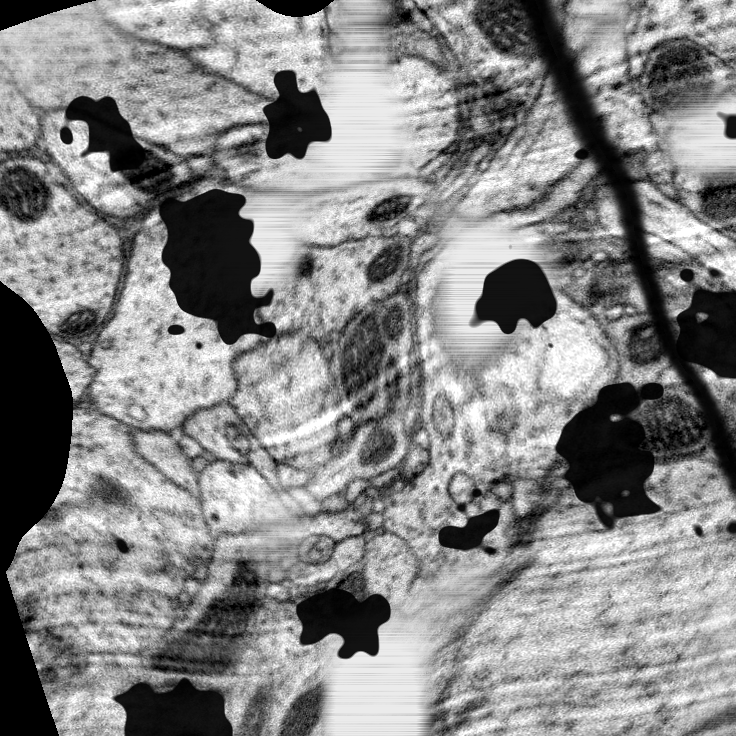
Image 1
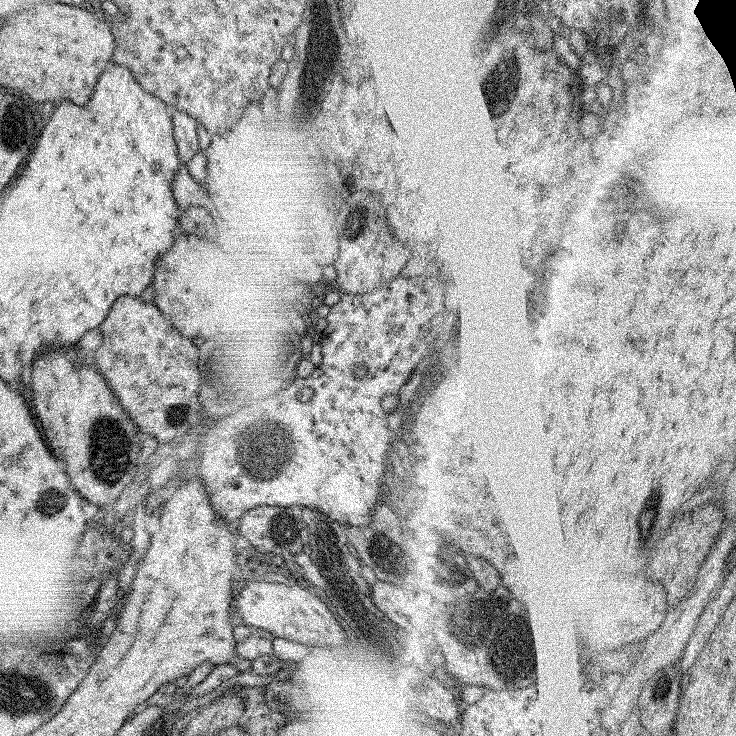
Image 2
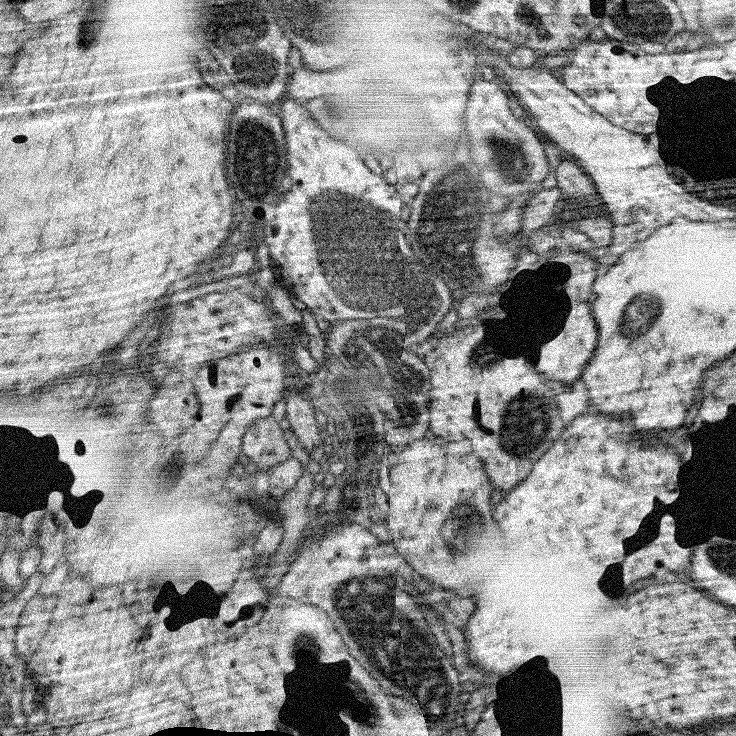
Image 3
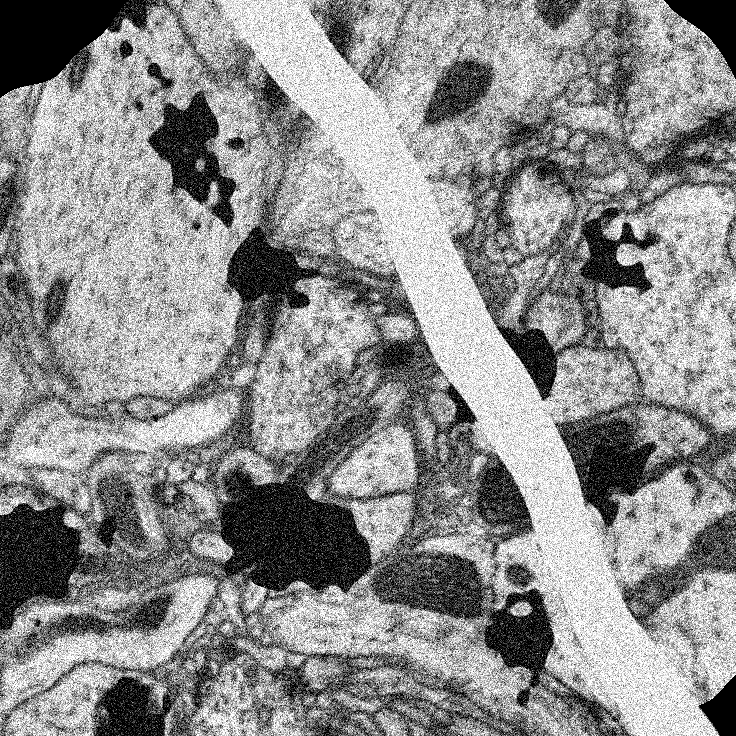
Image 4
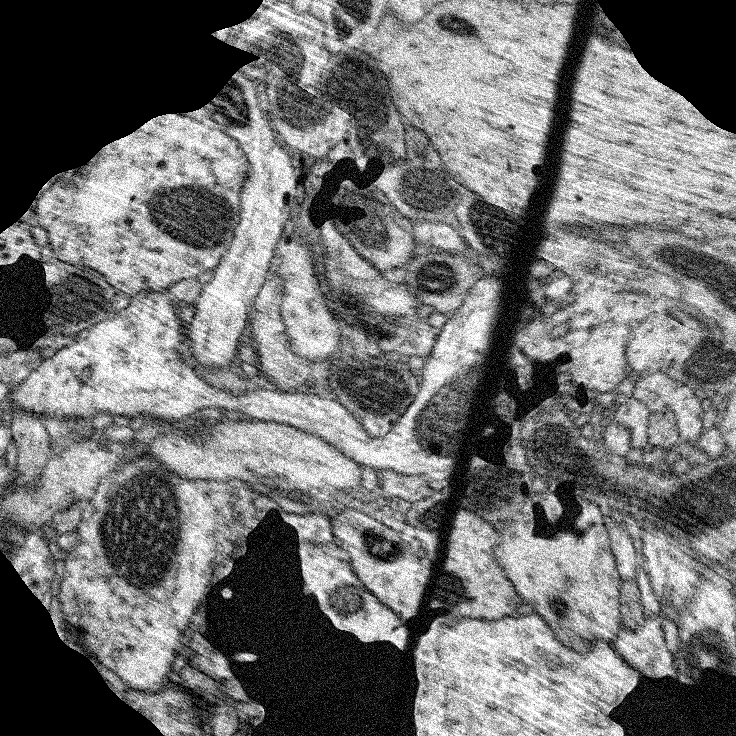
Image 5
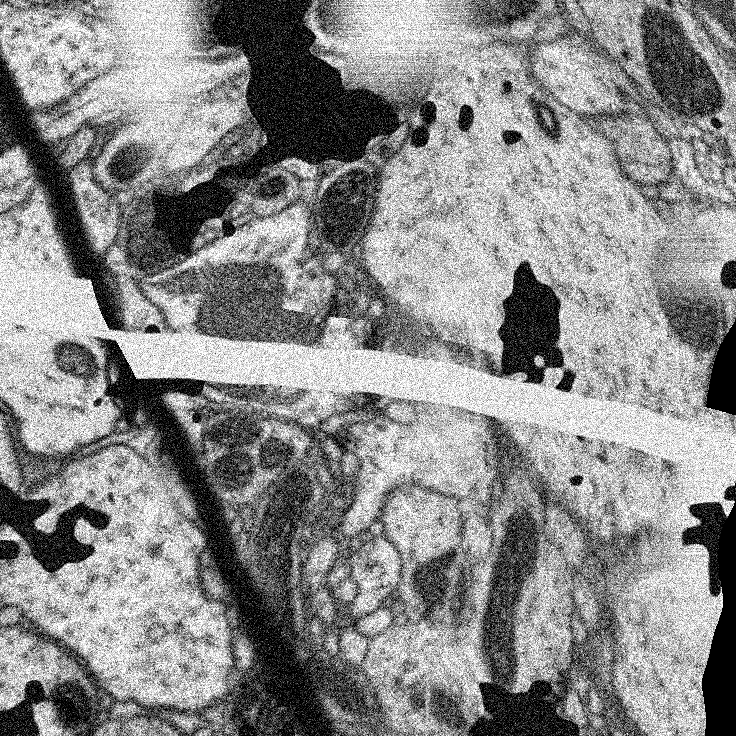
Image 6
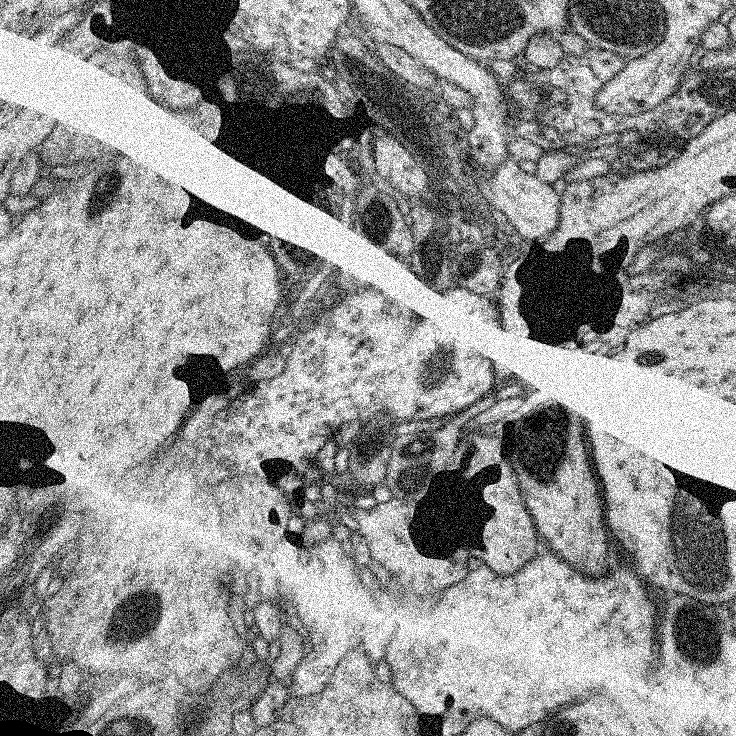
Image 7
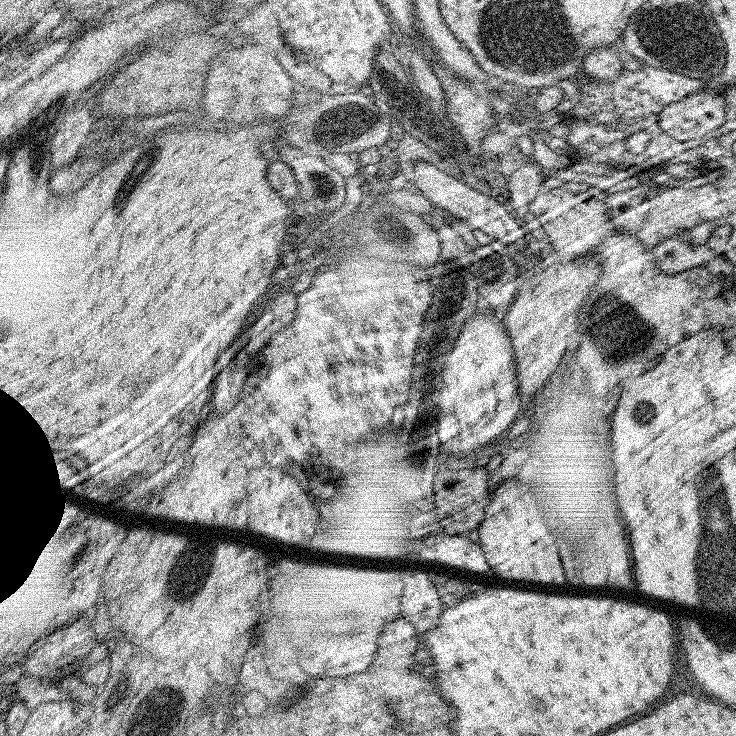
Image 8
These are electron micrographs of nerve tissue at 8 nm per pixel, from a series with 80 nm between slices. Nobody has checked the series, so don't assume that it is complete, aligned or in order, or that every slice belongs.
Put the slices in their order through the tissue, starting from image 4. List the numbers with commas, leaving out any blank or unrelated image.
4, 8, 7, 2, 1, 5, 6, 3

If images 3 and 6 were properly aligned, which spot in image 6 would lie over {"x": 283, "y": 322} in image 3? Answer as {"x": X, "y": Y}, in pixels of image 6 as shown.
{"x": 370, "y": 437}

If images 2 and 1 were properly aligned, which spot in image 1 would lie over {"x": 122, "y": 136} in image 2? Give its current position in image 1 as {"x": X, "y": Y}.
{"x": 144, "y": 393}

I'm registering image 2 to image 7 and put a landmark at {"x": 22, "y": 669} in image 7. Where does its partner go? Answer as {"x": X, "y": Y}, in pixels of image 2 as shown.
{"x": 579, "y": 16}

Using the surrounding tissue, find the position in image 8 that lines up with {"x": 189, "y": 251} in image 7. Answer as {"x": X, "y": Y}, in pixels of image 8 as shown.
{"x": 203, "y": 210}

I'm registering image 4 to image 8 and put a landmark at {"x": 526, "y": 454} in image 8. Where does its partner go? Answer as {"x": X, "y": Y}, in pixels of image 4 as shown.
{"x": 453, "y": 477}

